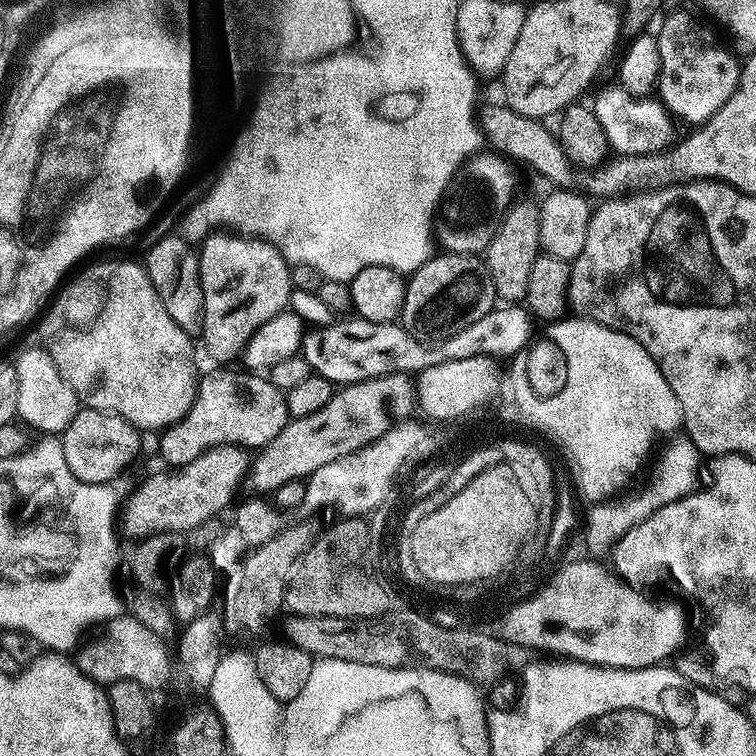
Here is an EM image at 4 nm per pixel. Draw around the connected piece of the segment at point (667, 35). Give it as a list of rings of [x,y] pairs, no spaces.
[[[670,13],[658,31],[656,45],[660,50],[658,96],[661,96],[663,107],[670,108],[673,115],[680,114],[692,126],[699,126],[721,108],[730,94],[734,94],[740,81],[741,61],[736,61],[716,41],[715,34],[690,13]]]

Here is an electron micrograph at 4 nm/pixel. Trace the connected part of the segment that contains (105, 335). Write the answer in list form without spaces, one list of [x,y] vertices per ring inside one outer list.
[[[132,258],[120,261],[124,268],[112,272],[116,280],[108,284],[112,292],[108,292],[108,308],[104,308],[104,316],[96,320],[96,328],[60,332],[60,340],[56,340],[54,366],[58,366],[58,374],[66,378],[83,407],[115,412],[141,430],[163,430],[177,424],[190,410],[196,397],[198,375],[196,356],[192,353],[193,337],[184,332],[170,316],[170,310],[166,310],[154,282],[148,277],[147,267],[143,263],[135,264]]]

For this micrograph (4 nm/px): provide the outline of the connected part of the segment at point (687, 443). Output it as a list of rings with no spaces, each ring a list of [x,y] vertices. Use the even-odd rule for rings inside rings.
[[[680,434],[672,440],[660,452],[648,481],[644,484],[641,492],[633,496],[625,495],[623,498],[613,498],[607,502],[600,502],[588,516],[588,548],[592,552],[607,553],[609,549],[621,540],[627,532],[636,524],[641,524],[650,514],[654,514],[662,506],[666,506],[675,500],[681,500],[691,492],[697,491],[696,479],[700,476],[700,460],[702,453],[695,448],[687,435]],[[680,436],[680,437],[679,437]],[[628,496],[628,497],[627,497]],[[624,499],[625,500],[620,500]]]

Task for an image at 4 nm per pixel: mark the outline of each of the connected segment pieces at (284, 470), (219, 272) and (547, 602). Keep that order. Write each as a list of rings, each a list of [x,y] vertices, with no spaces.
[[[402,372],[341,387],[333,391],[330,402],[326,402],[318,414],[289,419],[278,438],[251,457],[247,483],[252,483],[256,491],[253,493],[273,494],[291,480],[304,480],[312,476],[318,466],[326,466],[326,462],[334,462],[354,450],[365,448],[391,428],[403,425],[413,415],[415,404],[413,381]]]
[[[212,234],[199,245],[200,281],[204,290],[204,331],[202,339],[216,360],[232,360],[244,352],[251,338],[270,318],[285,311],[292,299],[292,273],[283,254],[265,240],[239,234]]]
[[[579,558],[568,572],[564,572],[561,581],[555,581],[549,592],[544,592],[544,596],[536,596],[532,604],[524,604],[524,608],[516,608],[516,612],[511,612],[508,619],[508,636],[516,636],[516,641],[523,644],[544,644],[544,648],[549,650],[559,650],[565,652],[569,660],[580,660],[584,664],[598,664],[602,668],[650,668],[660,666],[665,663],[664,660],[675,657],[681,651],[680,643],[684,640],[684,612],[676,604],[659,604],[656,600],[651,600],[648,596],[643,596],[640,592],[632,589],[633,585],[627,580],[623,580],[616,574],[611,567],[603,568],[600,564],[595,564],[592,560]]]

